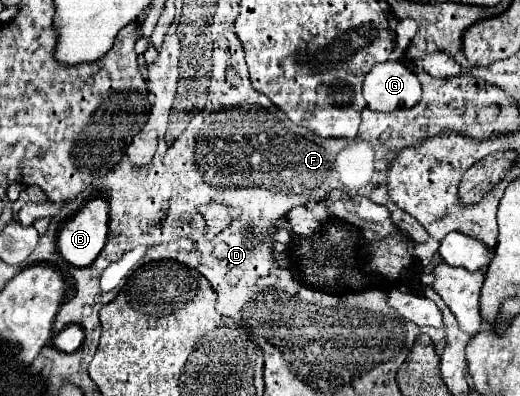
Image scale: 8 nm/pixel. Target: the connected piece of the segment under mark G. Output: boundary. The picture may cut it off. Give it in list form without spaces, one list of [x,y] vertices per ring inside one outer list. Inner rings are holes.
[[[388,60],[384,64],[376,64],[366,80],[364,80],[364,98],[370,110],[378,112],[394,112],[400,108],[412,108],[422,98],[422,86],[418,84],[418,76],[404,64],[396,60]]]

